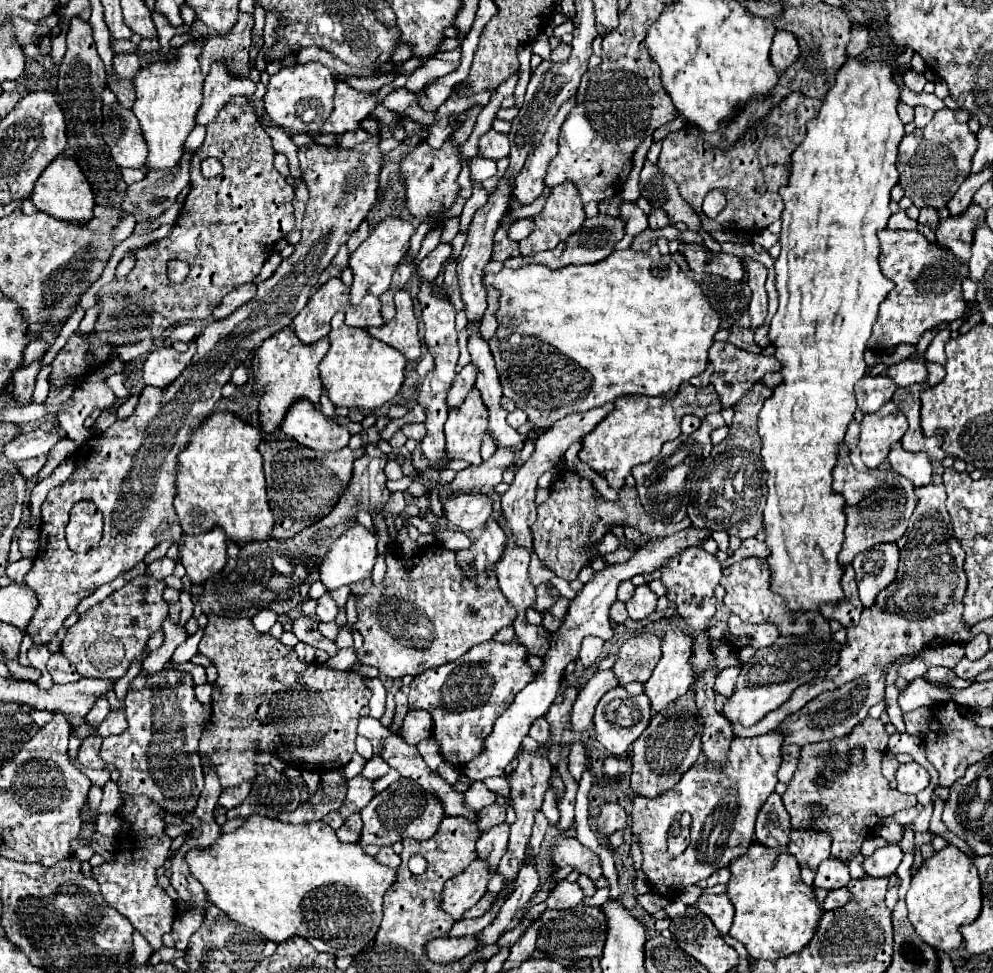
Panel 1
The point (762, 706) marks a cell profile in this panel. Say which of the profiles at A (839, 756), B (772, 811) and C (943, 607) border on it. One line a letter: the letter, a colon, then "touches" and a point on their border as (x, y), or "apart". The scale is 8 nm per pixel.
A: apart
B: apart
C: touches (775, 708)

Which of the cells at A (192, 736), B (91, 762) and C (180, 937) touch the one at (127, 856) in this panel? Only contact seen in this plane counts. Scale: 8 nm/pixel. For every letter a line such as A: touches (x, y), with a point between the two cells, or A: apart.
A: touches (147, 797)
B: apart
C: touches (173, 922)

